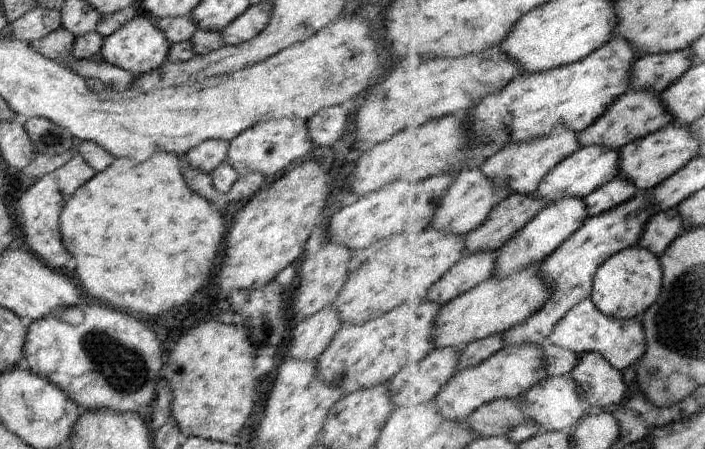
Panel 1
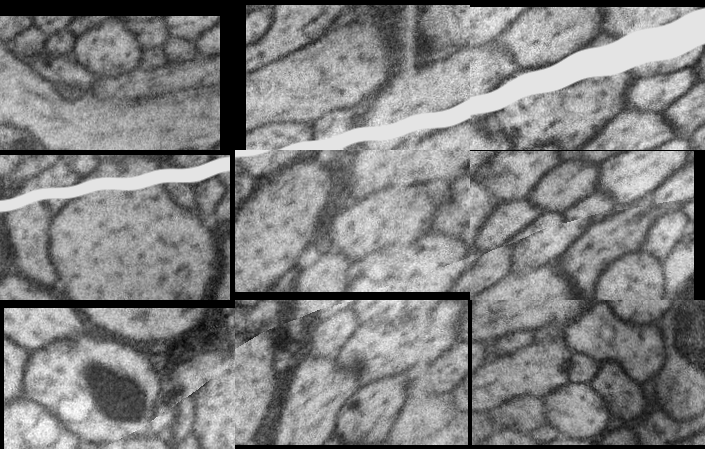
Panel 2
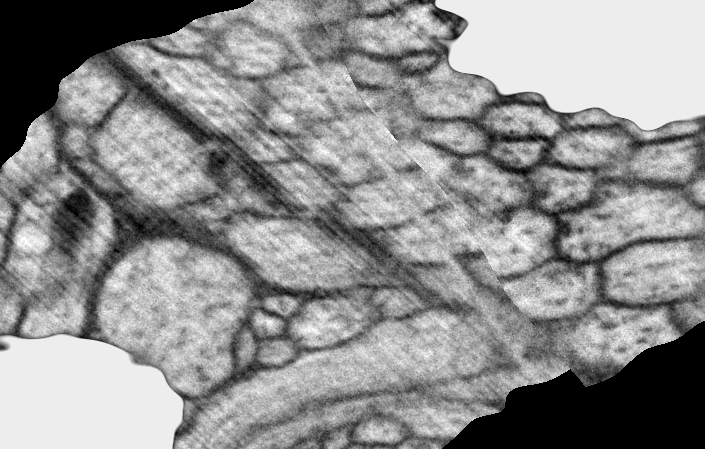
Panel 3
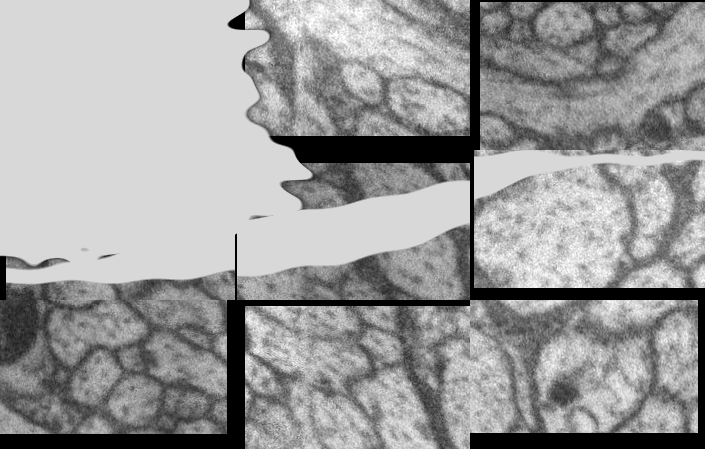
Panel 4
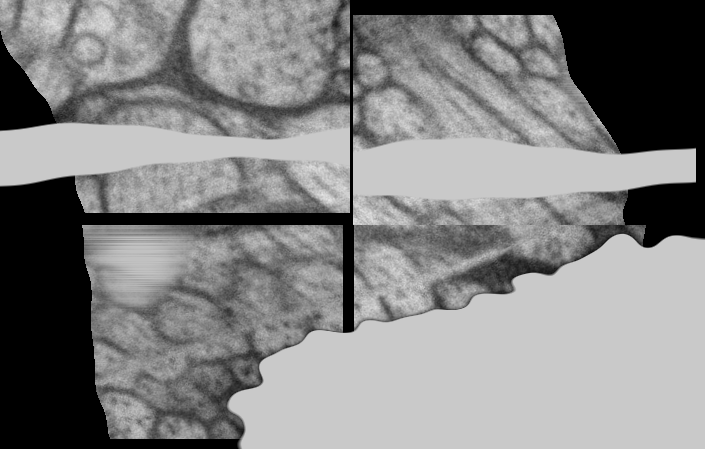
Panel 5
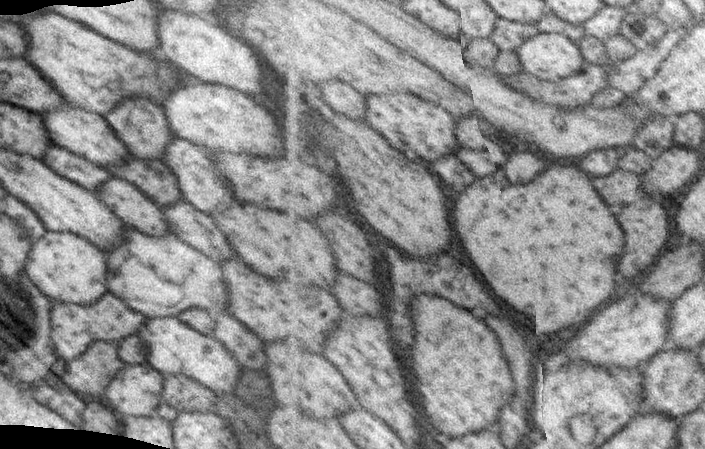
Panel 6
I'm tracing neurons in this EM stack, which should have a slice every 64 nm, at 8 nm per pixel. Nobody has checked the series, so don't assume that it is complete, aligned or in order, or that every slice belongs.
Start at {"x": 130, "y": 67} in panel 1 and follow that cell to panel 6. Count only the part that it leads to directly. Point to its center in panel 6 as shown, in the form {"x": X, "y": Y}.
{"x": 550, "y": 57}

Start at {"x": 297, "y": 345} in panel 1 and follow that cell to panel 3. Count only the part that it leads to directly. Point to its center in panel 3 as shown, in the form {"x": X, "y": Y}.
{"x": 262, "y": 145}

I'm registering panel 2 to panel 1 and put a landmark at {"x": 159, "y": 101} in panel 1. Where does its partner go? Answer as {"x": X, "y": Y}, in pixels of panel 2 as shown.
{"x": 129, "y": 111}

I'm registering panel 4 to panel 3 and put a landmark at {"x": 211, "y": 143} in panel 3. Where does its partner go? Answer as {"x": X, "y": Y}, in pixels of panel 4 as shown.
{"x": 432, "y": 385}

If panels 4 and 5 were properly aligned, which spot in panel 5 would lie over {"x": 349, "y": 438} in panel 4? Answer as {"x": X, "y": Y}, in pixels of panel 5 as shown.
{"x": 166, "y": 312}

